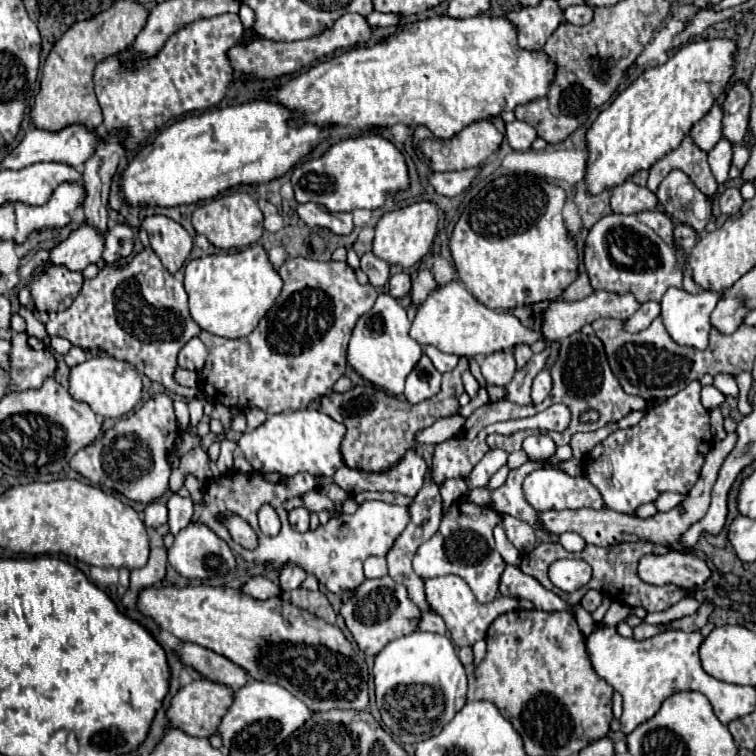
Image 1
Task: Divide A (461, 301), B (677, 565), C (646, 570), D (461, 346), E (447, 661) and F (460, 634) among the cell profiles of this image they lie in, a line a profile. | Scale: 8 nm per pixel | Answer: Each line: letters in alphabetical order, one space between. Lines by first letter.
A D
B C
E
F

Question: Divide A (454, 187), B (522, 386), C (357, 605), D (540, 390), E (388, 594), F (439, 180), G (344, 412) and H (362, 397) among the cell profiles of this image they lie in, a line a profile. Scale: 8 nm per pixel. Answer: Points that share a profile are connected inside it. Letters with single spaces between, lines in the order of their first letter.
A F
B
C E
D
G H

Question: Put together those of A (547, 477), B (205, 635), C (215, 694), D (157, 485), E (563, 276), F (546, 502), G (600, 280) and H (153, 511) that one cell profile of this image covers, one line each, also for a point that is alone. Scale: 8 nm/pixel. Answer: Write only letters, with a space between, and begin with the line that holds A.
A F
B
C
D
E
G
H

